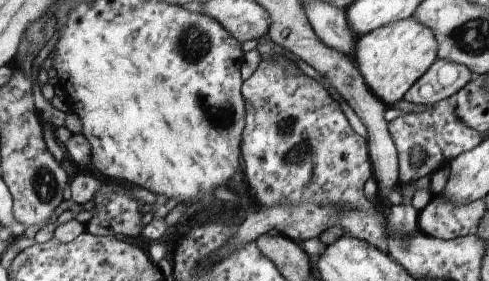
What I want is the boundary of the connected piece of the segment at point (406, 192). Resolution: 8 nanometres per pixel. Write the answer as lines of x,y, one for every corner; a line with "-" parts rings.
413,183
403,185
402,202
391,207
389,216
389,232
394,236
406,236
419,229
418,215
420,212
411,206
411,198
414,193

